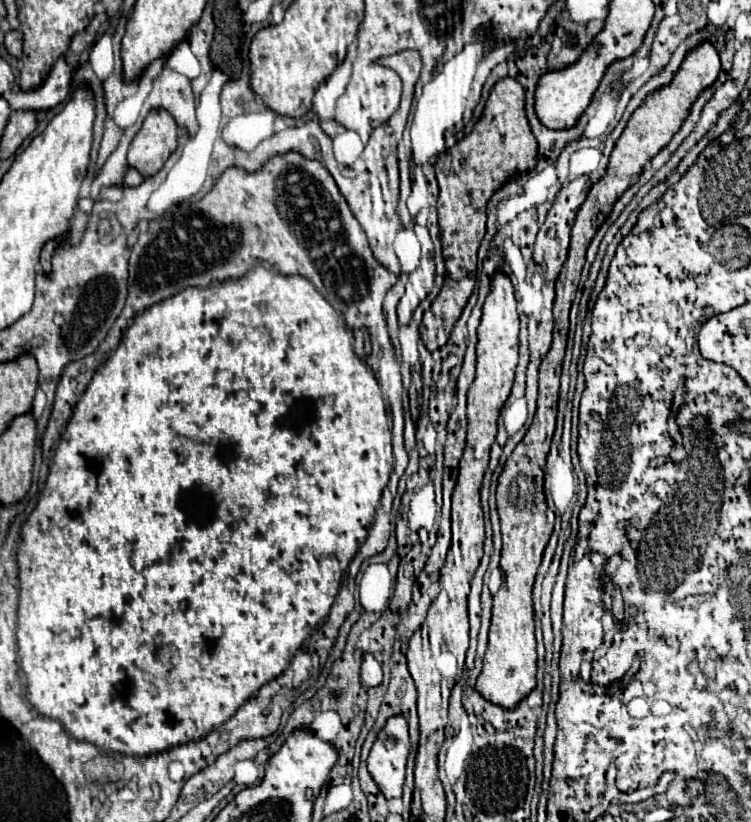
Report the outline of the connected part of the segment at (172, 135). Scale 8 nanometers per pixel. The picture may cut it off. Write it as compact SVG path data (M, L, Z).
M155 109L143 121L141 131L135 135L127 161L145 177L157 175L169 155L179 145L179 127L177 121L165 111Z

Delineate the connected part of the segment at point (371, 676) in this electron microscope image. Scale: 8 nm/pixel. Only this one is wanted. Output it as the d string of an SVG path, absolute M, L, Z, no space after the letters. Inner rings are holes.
M363 655L363 669L361 669L361 681L371 687L371 685L377 685L381 683L381 665L371 657L371 655Z

